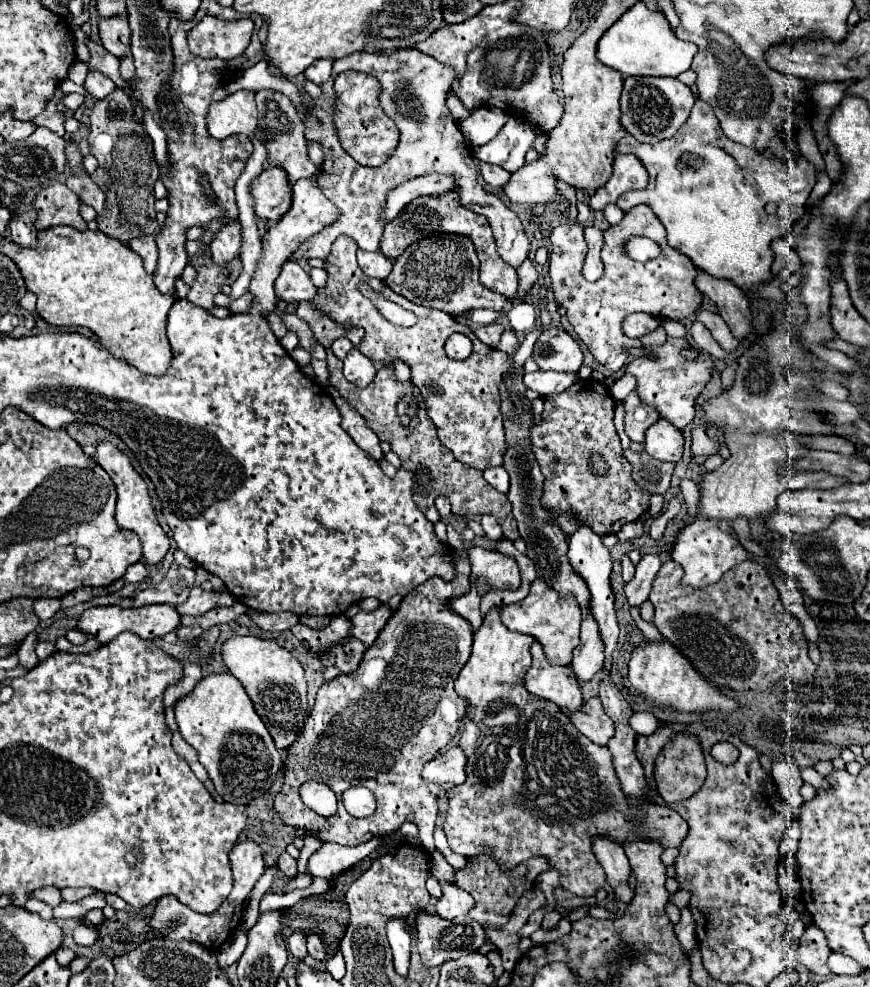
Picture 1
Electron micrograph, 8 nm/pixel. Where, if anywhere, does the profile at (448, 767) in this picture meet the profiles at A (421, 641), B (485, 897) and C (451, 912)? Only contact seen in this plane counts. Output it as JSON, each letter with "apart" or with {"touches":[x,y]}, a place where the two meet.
{"A":{"touches":[423,768]},"B":"apart","C":"apart"}

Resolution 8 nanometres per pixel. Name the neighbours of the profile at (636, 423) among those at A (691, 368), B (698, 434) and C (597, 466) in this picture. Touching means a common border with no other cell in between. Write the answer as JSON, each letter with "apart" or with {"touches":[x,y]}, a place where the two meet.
{"A":{"touches":[647,403]},"B":"apart","C":"apart"}

